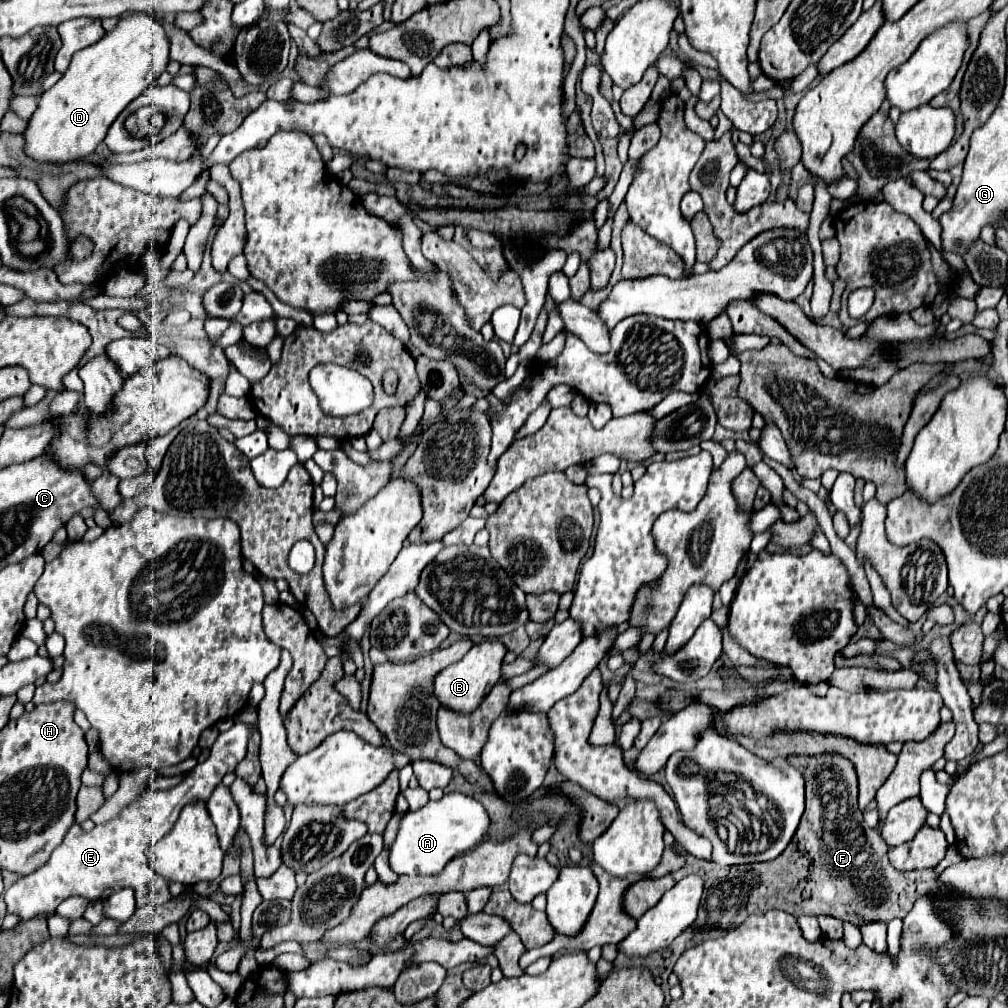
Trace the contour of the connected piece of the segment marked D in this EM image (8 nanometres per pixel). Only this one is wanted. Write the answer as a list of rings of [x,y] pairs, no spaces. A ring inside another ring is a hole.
[[[132,14],[122,18],[112,32],[108,32],[98,44],[82,48],[72,56],[72,62],[64,76],[38,98],[38,108],[28,120],[24,130],[24,150],[26,156],[38,158],[38,162],[76,162],[90,154],[94,154],[96,146],[104,140],[108,128],[118,118],[118,114],[142,94],[148,84],[154,84],[156,78],[166,70],[170,60],[170,44],[168,36],[160,22],[156,22],[150,14]]]

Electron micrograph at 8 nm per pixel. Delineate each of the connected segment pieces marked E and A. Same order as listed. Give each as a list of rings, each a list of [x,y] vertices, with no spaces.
[[[236,722],[230,730],[222,732],[204,764],[198,764],[178,786],[168,790],[146,790],[134,804],[124,808],[114,820],[94,826],[92,832],[84,832],[74,824],[64,840],[54,848],[46,864],[42,864],[34,874],[18,878],[4,894],[8,914],[16,914],[22,920],[30,920],[38,914],[54,914],[58,904],[68,896],[84,896],[88,900],[106,900],[120,888],[134,888],[138,906],[144,904],[164,904],[170,900],[168,884],[160,874],[150,870],[146,848],[148,844],[160,840],[168,834],[180,814],[180,810],[192,800],[208,800],[214,788],[220,784],[226,772],[234,772],[238,762],[246,756],[246,744],[250,734],[258,728],[256,724]]]
[[[448,792],[438,802],[430,800],[420,810],[406,812],[390,848],[390,866],[396,874],[438,874],[448,860],[478,846],[488,836],[488,828],[488,812],[476,798],[462,792]]]

